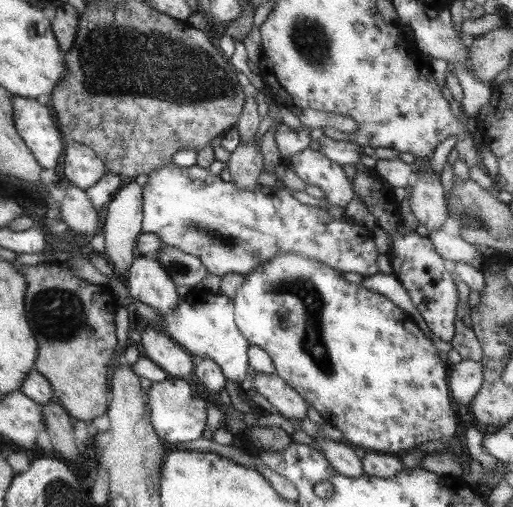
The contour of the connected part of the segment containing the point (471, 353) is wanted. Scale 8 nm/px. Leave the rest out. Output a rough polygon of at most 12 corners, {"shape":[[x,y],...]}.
{"shape":[[458,300],[450,342],[462,360],[480,363],[482,349]]}

